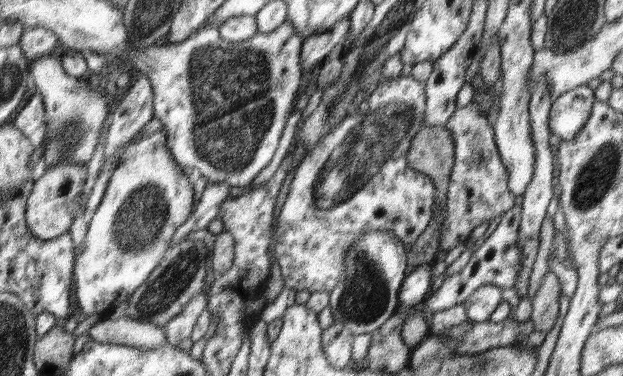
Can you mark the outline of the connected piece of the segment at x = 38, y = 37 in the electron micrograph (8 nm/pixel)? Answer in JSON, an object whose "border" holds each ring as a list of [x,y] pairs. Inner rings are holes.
{"border":[[[44,26],[25,28],[19,41],[19,46],[22,53],[26,55],[29,68],[33,61],[52,54],[56,45],[59,45],[58,36]]]}

